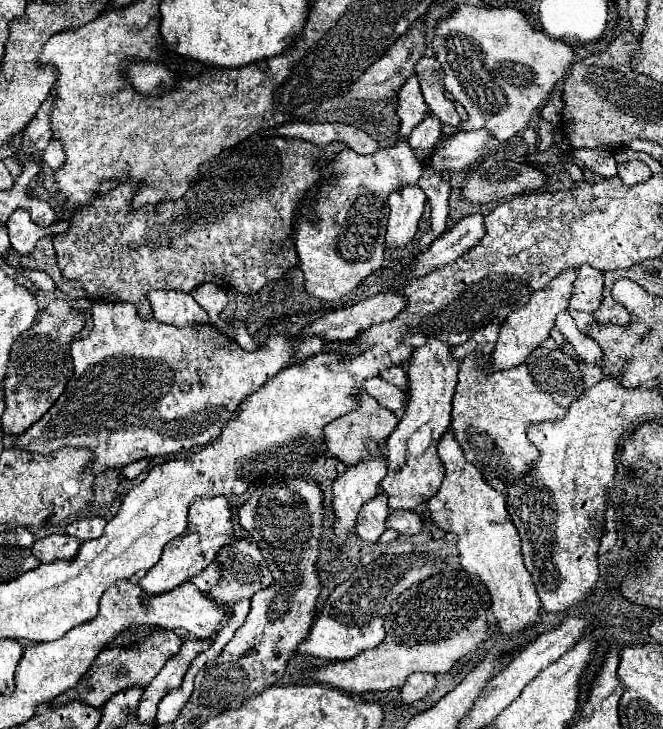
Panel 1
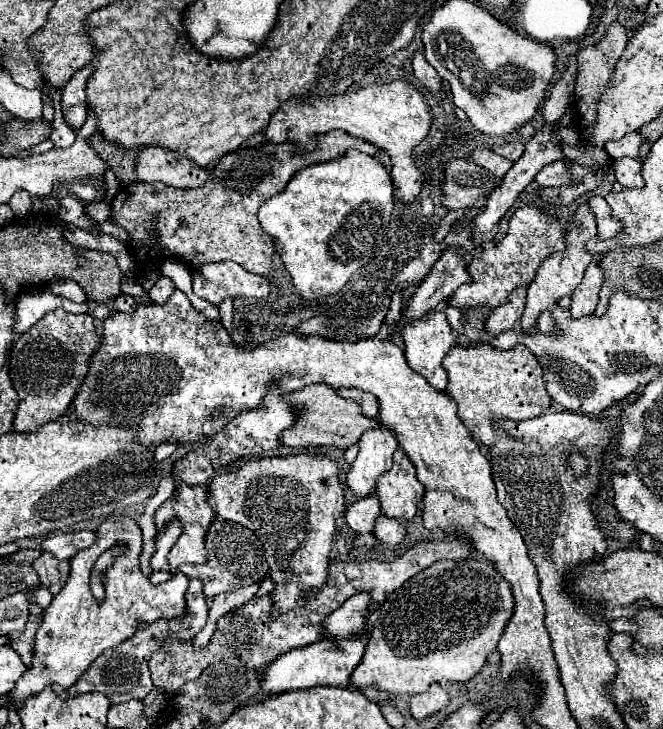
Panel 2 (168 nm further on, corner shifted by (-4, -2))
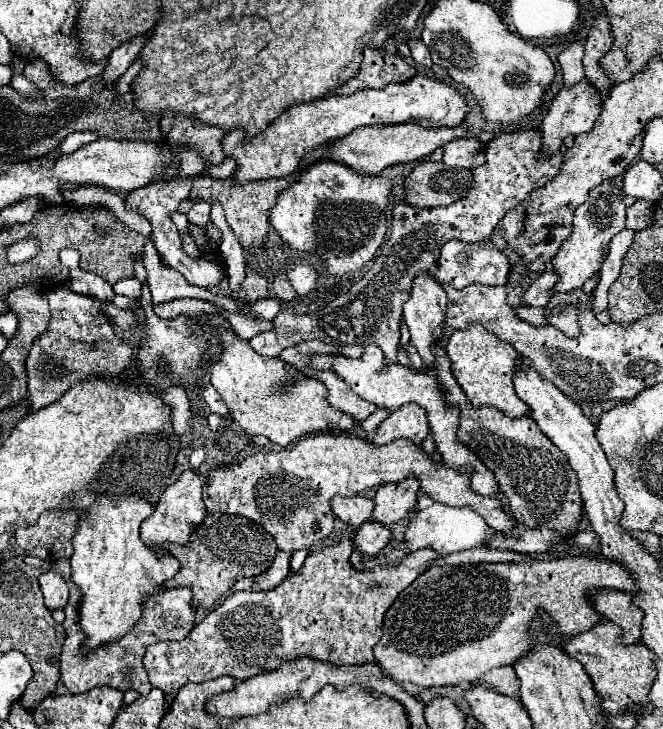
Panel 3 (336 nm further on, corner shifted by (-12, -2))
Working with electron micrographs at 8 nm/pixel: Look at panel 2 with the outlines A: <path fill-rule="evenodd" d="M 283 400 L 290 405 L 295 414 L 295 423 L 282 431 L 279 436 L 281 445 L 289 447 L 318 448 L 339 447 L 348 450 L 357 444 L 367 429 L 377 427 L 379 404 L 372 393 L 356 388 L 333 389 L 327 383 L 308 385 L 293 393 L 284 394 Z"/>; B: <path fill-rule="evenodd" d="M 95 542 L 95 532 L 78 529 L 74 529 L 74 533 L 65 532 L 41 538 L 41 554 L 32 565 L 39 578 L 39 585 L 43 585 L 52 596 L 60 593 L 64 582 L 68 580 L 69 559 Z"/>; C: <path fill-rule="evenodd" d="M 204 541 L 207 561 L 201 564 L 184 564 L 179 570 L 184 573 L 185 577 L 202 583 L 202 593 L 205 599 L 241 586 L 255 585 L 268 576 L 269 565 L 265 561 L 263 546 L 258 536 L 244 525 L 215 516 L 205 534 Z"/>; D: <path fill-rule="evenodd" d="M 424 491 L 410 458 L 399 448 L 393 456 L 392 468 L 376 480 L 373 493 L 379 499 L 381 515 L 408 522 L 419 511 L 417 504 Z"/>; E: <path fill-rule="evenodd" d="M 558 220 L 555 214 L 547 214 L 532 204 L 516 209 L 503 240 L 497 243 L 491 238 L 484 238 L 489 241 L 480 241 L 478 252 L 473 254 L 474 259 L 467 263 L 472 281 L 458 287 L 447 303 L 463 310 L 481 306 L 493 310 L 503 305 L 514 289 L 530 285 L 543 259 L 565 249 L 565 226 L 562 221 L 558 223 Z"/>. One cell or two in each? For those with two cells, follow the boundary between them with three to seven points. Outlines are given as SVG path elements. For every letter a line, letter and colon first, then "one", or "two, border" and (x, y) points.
A: two, border (335, 389), (340, 396), (345, 399), (351, 399), (366, 416), (376, 419)
B: two, border (41, 552), (49, 552), (53, 556), (68, 560)
C: one
D: one
E: one

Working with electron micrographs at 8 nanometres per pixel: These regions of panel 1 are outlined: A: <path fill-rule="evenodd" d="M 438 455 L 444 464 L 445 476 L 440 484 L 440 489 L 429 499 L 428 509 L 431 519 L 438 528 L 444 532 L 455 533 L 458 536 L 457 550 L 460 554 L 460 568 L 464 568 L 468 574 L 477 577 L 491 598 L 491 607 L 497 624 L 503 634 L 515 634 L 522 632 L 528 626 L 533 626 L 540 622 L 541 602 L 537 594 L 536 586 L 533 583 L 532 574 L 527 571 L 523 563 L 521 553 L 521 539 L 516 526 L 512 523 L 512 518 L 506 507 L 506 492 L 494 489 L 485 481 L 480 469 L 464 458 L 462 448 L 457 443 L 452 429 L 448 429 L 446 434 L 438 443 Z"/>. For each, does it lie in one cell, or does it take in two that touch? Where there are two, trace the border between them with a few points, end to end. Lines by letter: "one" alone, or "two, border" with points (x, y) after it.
A: one

